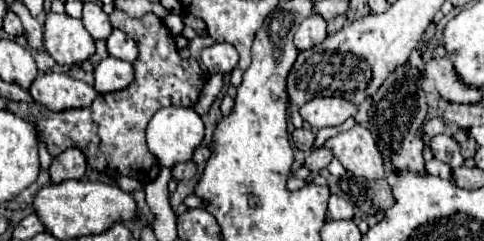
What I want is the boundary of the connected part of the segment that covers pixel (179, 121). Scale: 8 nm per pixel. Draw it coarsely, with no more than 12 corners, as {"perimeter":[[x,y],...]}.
{"perimeter":[[164,107],[146,127],[148,149],[170,167],[204,139],[192,107]]}

